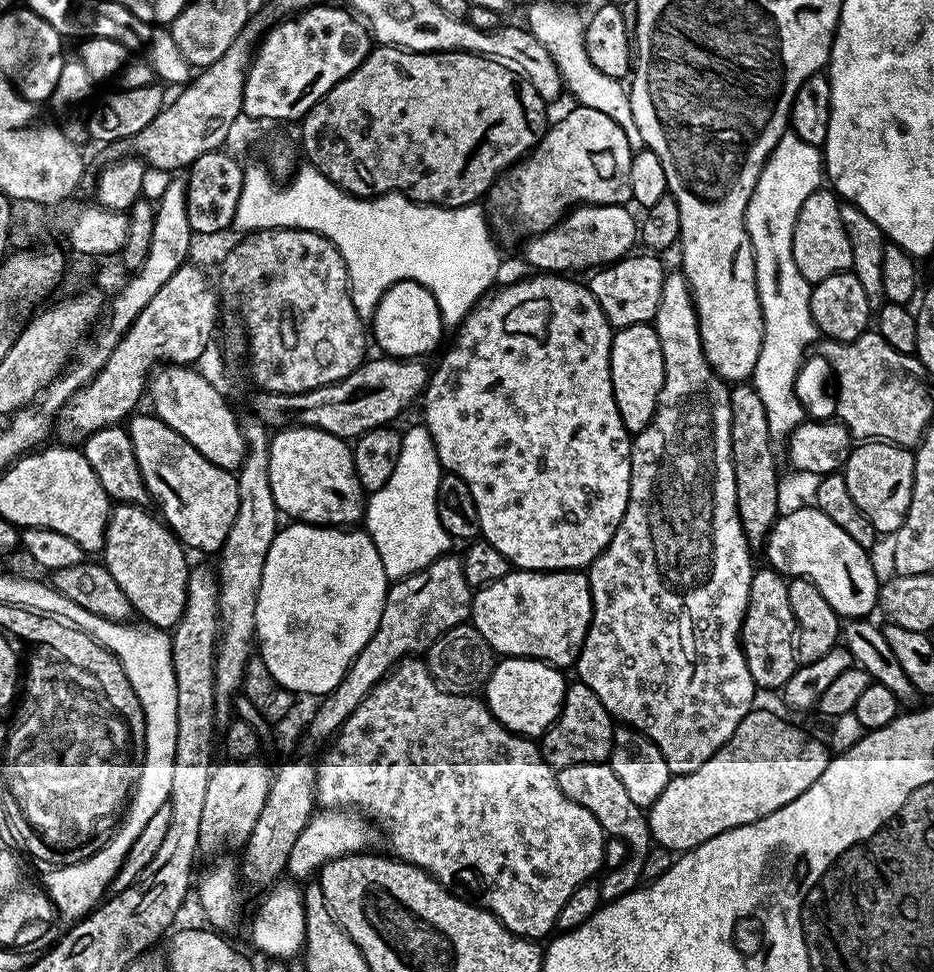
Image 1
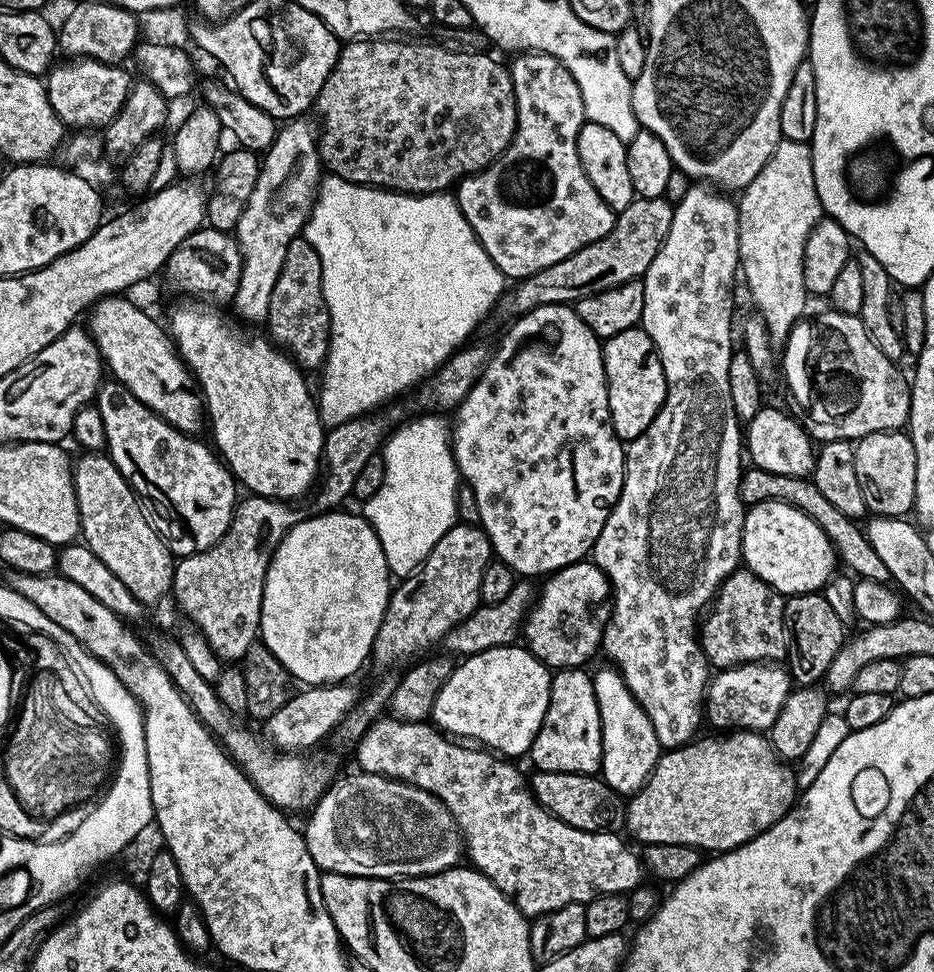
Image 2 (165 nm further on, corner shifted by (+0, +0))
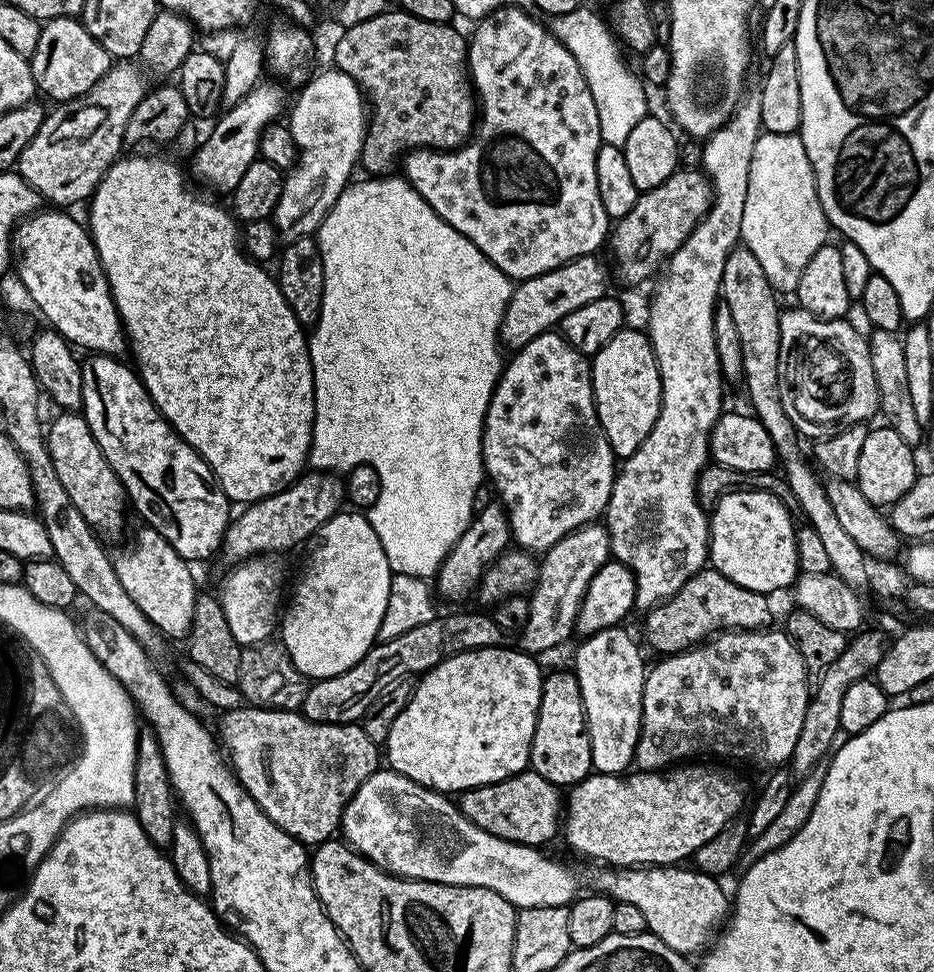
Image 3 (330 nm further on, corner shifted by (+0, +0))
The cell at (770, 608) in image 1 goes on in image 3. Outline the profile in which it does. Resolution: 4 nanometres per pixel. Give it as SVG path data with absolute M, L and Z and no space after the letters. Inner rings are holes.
M705 566L695 572L674 595L647 609L644 620L644 636L656 654L687 652L689 648L703 644L713 634L729 630L764 630L769 627L772 612L768 609L769 597L762 592L746 590L730 578Z

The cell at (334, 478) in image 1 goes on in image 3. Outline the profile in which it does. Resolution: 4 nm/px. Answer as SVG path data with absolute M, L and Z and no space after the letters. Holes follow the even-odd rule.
M128 154L128 155L132 155L132 156L128 156L128 157L126 157L126 156L127 156L127 155L125 155L125 156L124 156L124 157L123 157L123 158L120 158L120 159L117 159L117 161L116 161L116 163L114 163L114 164L112 164L112 165L111 165L111 166L109 166L109 167L108 167L108 170L107 170L107 172L105 172L105 174L104 174L104 177L102 177L102 178L101 178L101 180L100 180L100 185L98 185L98 187L96 187L96 190L95 190L95 192L93 192L93 193L92 193L92 195L91 195L91 197L90 197L90 203L89 203L89 204L88 204L88 205L87 205L87 208L88 208L88 207L89 207L89 208L88 208L88 220L87 220L87 219L86 219L86 227L87 227L87 229L88 229L88 231L89 231L89 232L91 232L91 234L92 234L92 245L94 245L94 246L95 246L95 248L96 248L96 249L97 249L97 250L98 250L98 258L99 258L99 259L100 259L100 261L101 261L101 262L102 262L102 270L103 270L103 271L104 271L104 273L105 273L105 274L106 274L106 278L107 278L107 279L108 279L108 285L109 285L109 286L110 286L110 290L111 290L111 291L112 291L112 297L113 297L113 298L114 298L114 302L115 302L115 303L116 303L116 308L117 308L117 309L118 309L118 311L120 311L120 321L122 321L122 323L123 323L123 324L124 324L124 331L125 331L125 333L126 333L126 344L127 344L127 347L128 347L128 348L129 348L129 349L130 349L130 352L131 352L131 348L132 348L132 356L133 356L133 358L134 358L134 359L136 359L136 361L134 361L134 367L135 367L135 369L136 369L136 371L137 371L137 373L138 373L138 375L139 375L139 377L140 377L140 381L141 381L141 382L143 382L143 384L144 384L144 388L145 388L145 389L146 389L146 390L147 390L147 391L148 391L148 393L149 393L149 394L150 394L150 398L151 398L151 399L152 399L152 400L153 400L153 402L155 402L155 403L156 403L156 408L157 408L157 410L158 410L158 411L159 411L159 412L160 412L160 413L162 413L162 415L164 415L164 417L165 417L165 418L166 418L166 422L167 422L167 423L168 423L168 424L169 424L169 426L171 426L171 428L172 428L172 429L173 429L173 430L174 430L174 431L176 431L176 432L177 432L177 433L178 433L178 435L180 435L180 436L181 436L181 437L182 437L182 438L183 438L183 439L184 439L184 440L185 440L185 442L186 442L186 443L187 443L187 444L189 444L189 445L190 445L190 447L192 447L192 449L193 449L193 450L195 450L195 451L196 451L196 452L197 452L197 453L198 453L198 455L199 455L199 456L201 456L201 458L203 458L203 460L204 460L204 461L205 461L205 462L207 462L207 464L208 464L208 465L209 465L209 466L210 466L210 470L211 470L211 471L212 471L212 472L213 472L213 474L214 474L214 475L216 475L216 480L217 480L217 482L219 482L219 483L220 483L220 488L221 488L221 490L222 490L222 491L224 491L224 492L225 492L225 494L227 494L227 495L228 495L228 498L229 498L229 501L232 501L232 502L235 502L235 503L236 503L236 500L237 500L237 502L238 502L238 503L240 503L240 506L247 506L247 505L249 505L249 504L254 504L254 503L256 503L256 501L257 501L257 500L264 500L264 499L266 499L266 497L268 497L268 496L273 496L273 495L274 495L274 494L275 494L275 492L282 492L282 491L284 491L284 489L285 489L285 488L287 488L287 487L289 487L289 485L291 485L291 484L292 484L292 483L293 483L293 481L295 481L295 480L296 480L296 479L297 479L297 477L299 477L299 476L300 476L300 475L301 475L301 473L303 473L303 472L304 472L304 471L305 471L305 468L306 468L306 465L307 465L307 464L308 464L308 451L309 451L309 450L310 450L310 446L311 446L311 445L312 445L312 423L313 423L313 422L314 422L314 414L315 414L315 413L316 413L316 407L315 407L315 406L314 406L314 374L313 374L313 373L312 373L312 363L311 363L311 362L310 362L310 354L309 354L309 353L308 353L308 336L307 336L307 335L306 335L306 328L305 328L305 325L302 325L302 324L300 324L300 323L299 323L299 322L298 322L298 318L297 318L297 317L296 317L296 315L295 315L295 314L294 314L294 310L290 310L290 306L289 306L289 305L288 305L288 303L287 303L287 302L286 302L286 298L285 298L285 297L284 297L284 295L283 295L283 294L282 294L282 290L281 290L281 289L280 289L280 286L279 286L279 283L278 283L278 280L277 280L277 277L276 277L276 276L275 276L275 275L273 275L273 273L272 273L272 276L271 276L271 274L270 274L270 273L268 273L268 272L267 272L267 270L266 270L266 269L264 269L264 268L267 268L267 267L265 267L265 265L264 265L264 264L263 264L263 263L260 263L260 262L257 262L257 261L255 261L255 260L253 260L253 259L252 259L252 257L251 257L251 256L249 256L249 255L248 255L248 253L247 253L247 252L245 252L245 251L244 251L244 249L243 249L243 247L242 247L242 228L241 228L241 225L240 225L240 224L239 224L239 223L238 223L238 221L237 221L237 219L236 219L236 217L235 217L235 216L233 216L233 215L232 215L232 213L231 213L231 211L229 211L229 209L228 209L228 208L227 208L227 207L225 207L225 205L224 205L224 208L223 208L223 206L222 206L222 205L220 205L220 204L215 204L215 202L214 202L214 201L212 201L212 200L207 200L207 198L206 198L206 197L204 197L204 196L203 196L203 194L202 194L202 193L200 193L200 192L195 192L195 190L194 190L194 189L192 189L192 188L191 188L191 186L190 186L190 185L188 185L188 180L189 180L189 177L188 177L188 176L187 176L187 175L186 175L186 172L185 172L185 176L186 176L186 177L184 177L184 172L183 172L183 170L182 170L182 169L180 169L180 168L179 168L179 166L178 166L178 165L176 165L176 164L175 164L175 162L174 162L174 161L172 161L172 160L167 160L167 158L166 158L166 157L164 157L164 156L160 156L160 155L164 155L164 154Z

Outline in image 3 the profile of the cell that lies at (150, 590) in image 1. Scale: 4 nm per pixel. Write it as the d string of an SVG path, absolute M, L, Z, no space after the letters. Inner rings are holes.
M61 411L56 415L52 425L47 425L46 443L58 479L70 494L70 502L78 506L82 518L97 534L104 538L118 535L124 528L124 504L126 508L126 493L118 474L106 462L106 454L102 454L83 414Z

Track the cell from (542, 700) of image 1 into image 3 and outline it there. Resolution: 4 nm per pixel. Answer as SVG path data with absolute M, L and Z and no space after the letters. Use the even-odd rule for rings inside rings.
M504 647L475 648L469 652L451 656L443 660L438 666L434 666L429 672L423 673L415 681L412 697L408 699L408 704L402 710L402 714L398 714L398 718L394 718L394 726L390 726L390 734L382 745L383 755L385 757L388 755L387 767L391 771L418 782L423 788L433 788L436 792L445 794L459 794L468 791L470 788L481 788L487 784L496 784L498 781L510 778L529 767L532 755L532 739L538 722L538 710L540 709L540 699L542 698L544 676L542 671L540 672L539 666L532 661L535 659L529 653L517 650L515 647L513 647L514 649Z

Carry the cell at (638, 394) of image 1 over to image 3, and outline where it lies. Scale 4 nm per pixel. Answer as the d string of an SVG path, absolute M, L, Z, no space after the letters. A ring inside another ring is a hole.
M631 326L621 328L602 350L598 350L595 356L591 357L592 365L592 393L596 403L596 413L598 422L606 434L606 438L612 447L612 453L617 458L627 458L646 442L646 434L654 426L654 422L660 413L660 391L662 382L660 381L660 363L656 360L656 355L652 349L652 342L643 331L635 332Z

